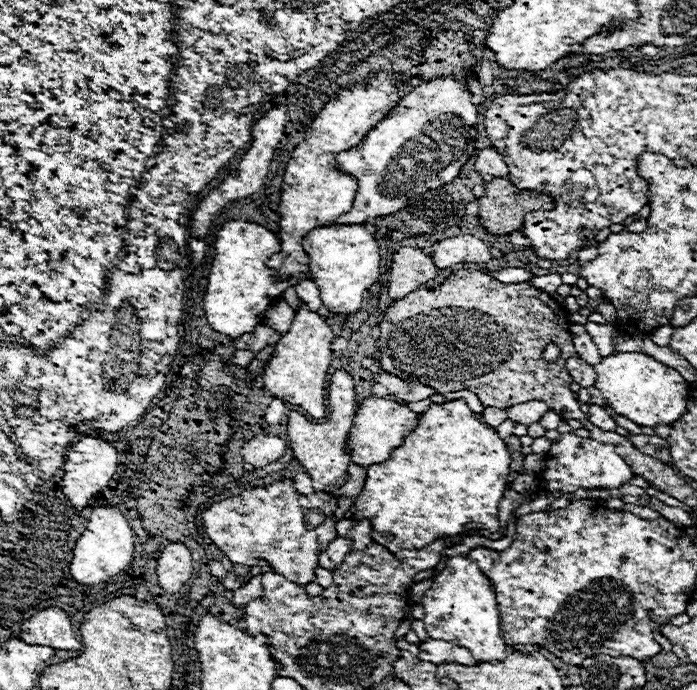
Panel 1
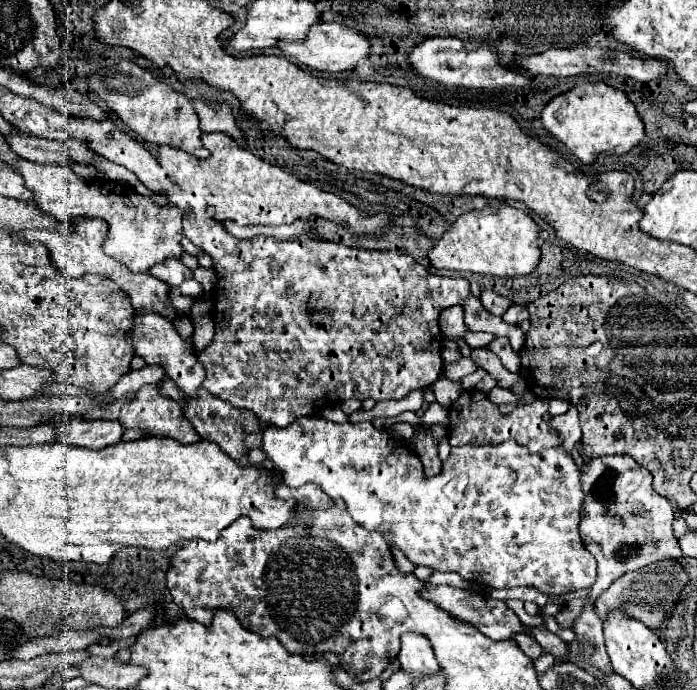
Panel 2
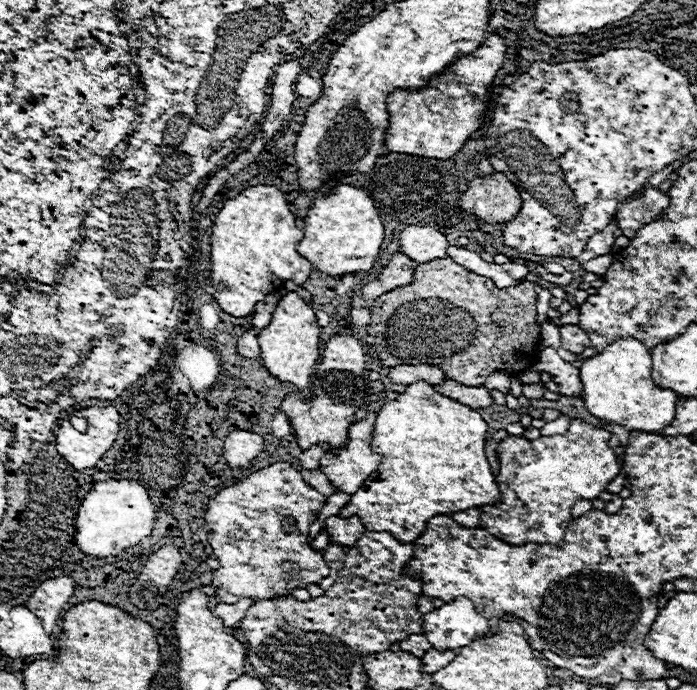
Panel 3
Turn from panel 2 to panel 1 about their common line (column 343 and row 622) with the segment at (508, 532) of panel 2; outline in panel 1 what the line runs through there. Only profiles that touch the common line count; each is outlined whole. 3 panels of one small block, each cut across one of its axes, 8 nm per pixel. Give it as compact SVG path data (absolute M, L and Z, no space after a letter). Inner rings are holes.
M466 556L448 558L446 570L436 576L432 588L422 596L424 628L432 640L450 640L470 650L474 660L490 662L504 660L506 644L500 634L500 612L494 596L494 588L474 562Z

